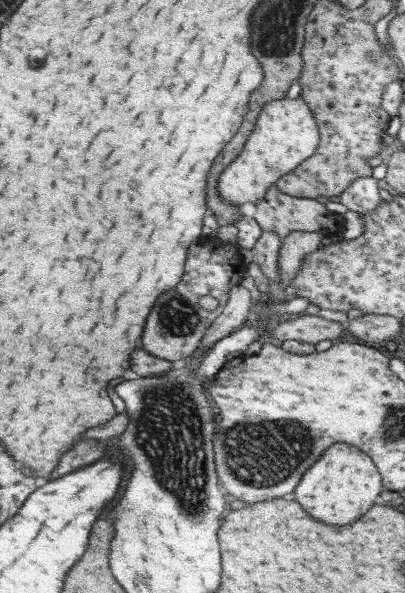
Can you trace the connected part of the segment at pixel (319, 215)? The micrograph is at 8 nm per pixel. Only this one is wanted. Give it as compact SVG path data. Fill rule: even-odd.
M277 186L270 188L265 200L258 201L255 207L254 218L263 230L278 233L283 240L296 231L322 232L325 236L332 236L342 233L342 228L346 226L345 216L330 212L326 204L314 199L289 196L288 193L281 192Z

